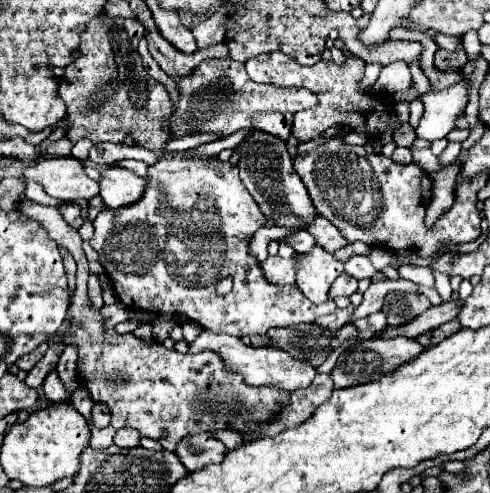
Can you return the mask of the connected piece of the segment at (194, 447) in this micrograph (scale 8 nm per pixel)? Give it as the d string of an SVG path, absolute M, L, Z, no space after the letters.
M199 433L181 439L175 453L189 471L199 471L211 463L221 463L227 449L219 439L211 437L209 433Z

